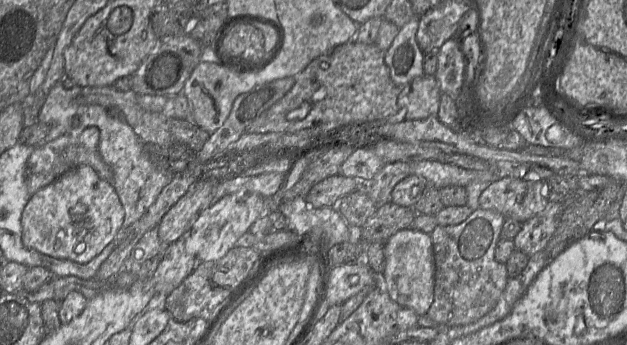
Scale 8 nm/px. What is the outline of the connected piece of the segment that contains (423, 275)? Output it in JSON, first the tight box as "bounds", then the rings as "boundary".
{"bounds":[377,228,435,316],"boundary":[[[414,228],[402,229],[384,243],[386,266],[381,276],[377,277],[377,286],[384,289],[389,297],[399,305],[411,309],[418,316],[426,315],[434,300],[435,262],[430,234]]]}

